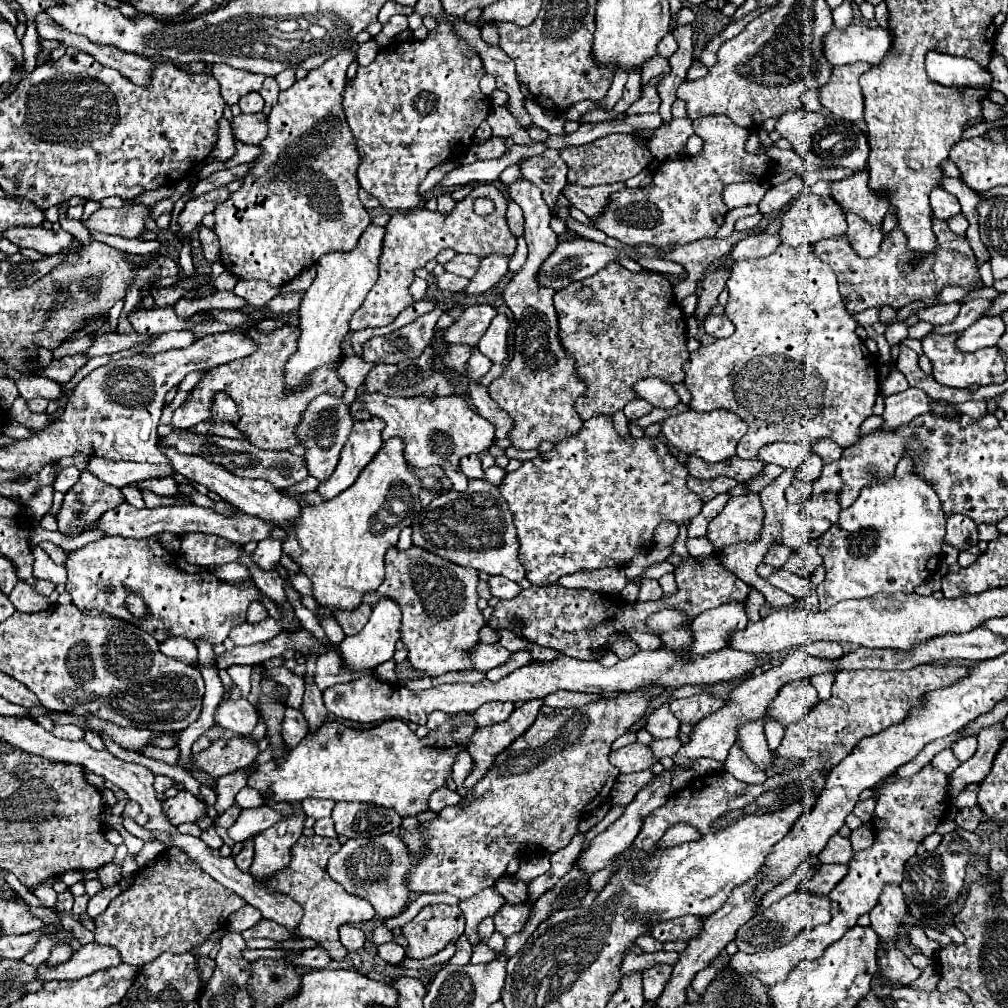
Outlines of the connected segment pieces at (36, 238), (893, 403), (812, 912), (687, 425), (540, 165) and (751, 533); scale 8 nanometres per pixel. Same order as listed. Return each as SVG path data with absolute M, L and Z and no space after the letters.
M43 226L37 228L11 228L3 234L3 238L9 238L19 248L33 248L41 254L59 254L61 250L69 248L73 244L73 234L65 230L47 230Z
M909 388L905 392L893 394L885 398L885 412L881 414L883 426L881 432L897 430L903 424L909 424L915 416L929 412L927 394L919 388Z
M795 890L793 894L775 902L765 914L757 914L747 924L743 924L743 928L737 930L735 944L741 952L747 952L747 954L759 952L759 950L771 950L775 946L783 946L791 942L801 930L817 926L817 924L825 924L829 920L831 920L831 910L829 910L827 896L815 896L803 890Z
M687 410L677 416L669 416L661 424L661 434L669 444L673 444L677 450L703 458L705 462L721 462L735 454L735 446L741 440L741 436L747 432L747 424L735 416L729 410L713 410L713 412L695 412Z
M547 148L543 154L519 162L519 168L531 184L541 188L547 206L551 210L558 210L561 220L567 221L570 218L569 211L566 208L557 208L557 196L567 184L567 164L559 158L559 152Z
M759 494L735 496L727 502L723 512L711 520L707 538L713 542L717 552L735 542L755 540L759 536L763 516L765 514L759 502Z

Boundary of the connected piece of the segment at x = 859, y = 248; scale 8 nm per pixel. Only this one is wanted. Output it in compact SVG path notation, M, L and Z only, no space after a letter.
M847 214L847 238L851 248L855 248L857 256L871 258L879 252L879 244L883 240L879 226L869 226L863 218L855 214Z

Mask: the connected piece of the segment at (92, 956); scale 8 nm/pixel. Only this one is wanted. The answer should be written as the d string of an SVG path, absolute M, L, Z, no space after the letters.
M91 942L91 944L81 946L81 950L77 950L71 956L71 960L67 960L65 964L59 964L55 968L47 968L45 964L37 966L37 974L45 982L49 982L49 980L77 980L77 978L89 976L93 972L113 968L115 964L121 964L119 952L115 952L115 948L107 948L103 944Z

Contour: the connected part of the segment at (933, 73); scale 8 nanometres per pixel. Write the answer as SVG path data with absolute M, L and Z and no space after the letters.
M927 52L925 70L933 82L955 88L985 88L991 90L993 76L989 70L975 64L975 60L951 56L945 52Z

